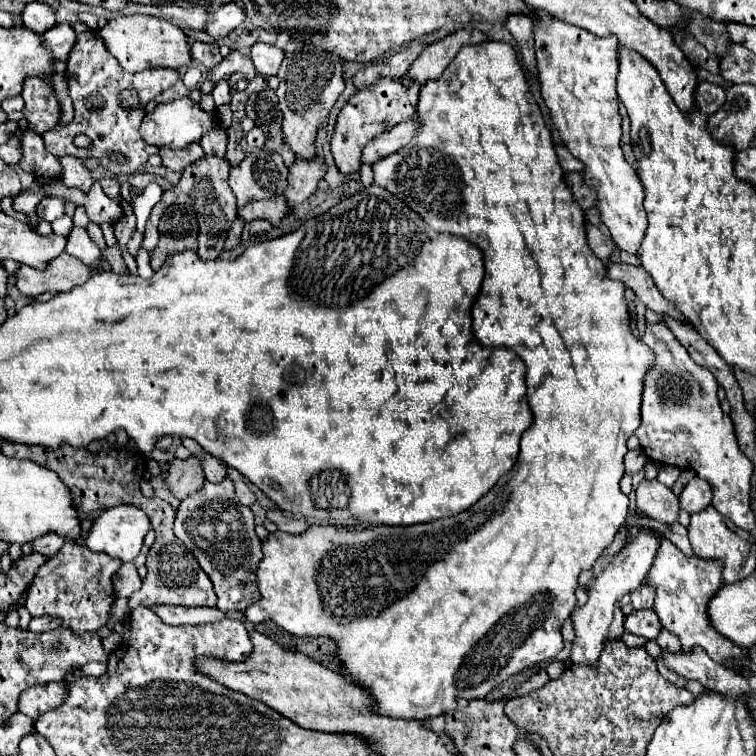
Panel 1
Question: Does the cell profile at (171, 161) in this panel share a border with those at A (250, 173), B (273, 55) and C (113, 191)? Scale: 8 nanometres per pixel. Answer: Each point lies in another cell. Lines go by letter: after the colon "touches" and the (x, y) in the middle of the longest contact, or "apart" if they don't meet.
A: apart
B: apart
C: apart

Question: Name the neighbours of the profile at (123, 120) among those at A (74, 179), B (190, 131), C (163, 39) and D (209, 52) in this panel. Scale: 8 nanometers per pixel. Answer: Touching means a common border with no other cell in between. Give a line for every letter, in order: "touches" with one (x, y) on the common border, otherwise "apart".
A: touches (71, 155)
B: touches (143, 138)
C: touches (122, 66)
D: apart

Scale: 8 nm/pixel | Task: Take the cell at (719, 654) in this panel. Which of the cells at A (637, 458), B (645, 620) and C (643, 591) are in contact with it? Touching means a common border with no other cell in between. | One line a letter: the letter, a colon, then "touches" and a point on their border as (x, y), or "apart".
A: apart
B: touches (657, 617)
C: touches (654, 591)

